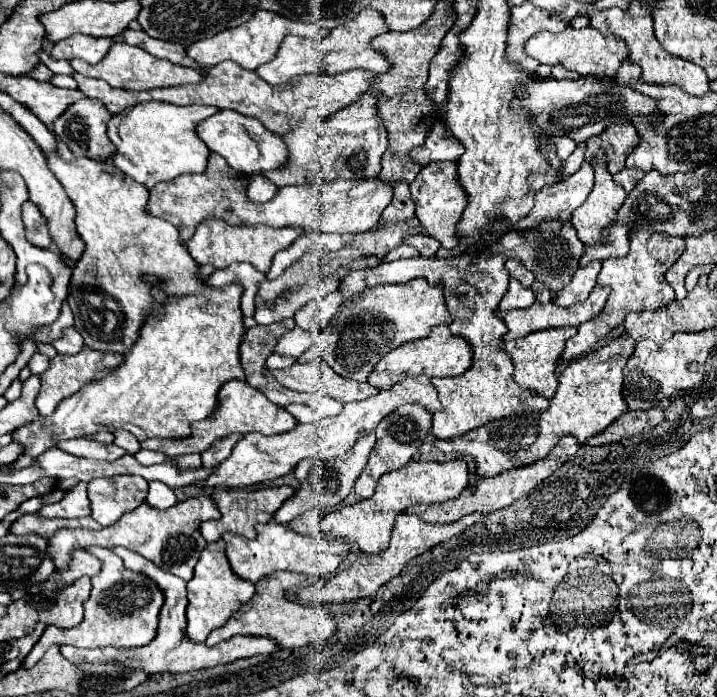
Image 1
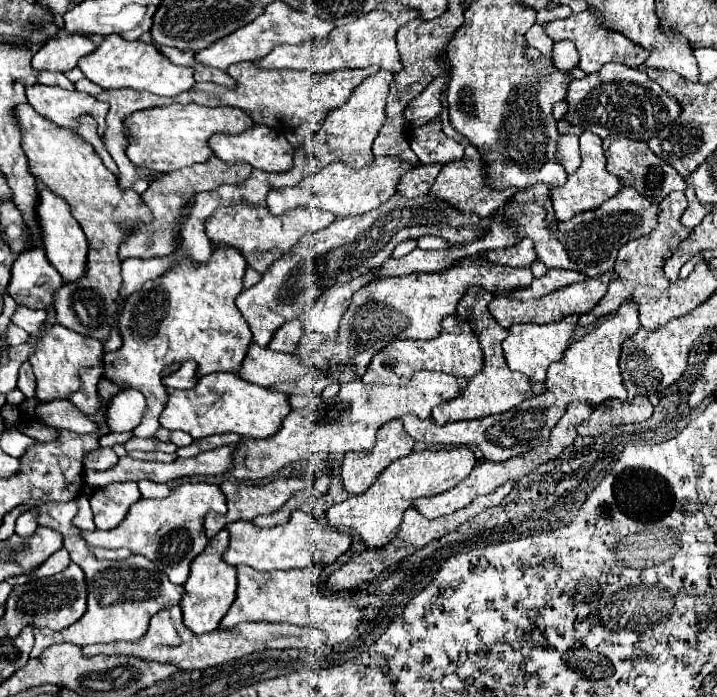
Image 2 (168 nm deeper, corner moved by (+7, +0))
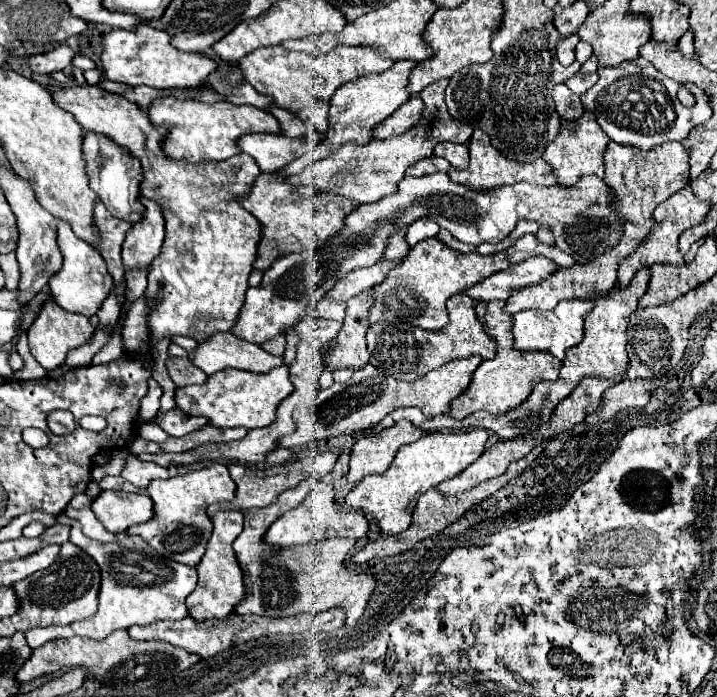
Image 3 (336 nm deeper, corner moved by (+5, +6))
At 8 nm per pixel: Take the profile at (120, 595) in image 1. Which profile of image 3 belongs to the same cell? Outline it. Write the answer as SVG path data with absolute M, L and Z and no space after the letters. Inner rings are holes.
M60 512L58 516L54 516L58 524L68 524L70 526L70 542L80 546L100 568L100 592L98 592L98 610L94 616L86 618L86 620L78 620L74 624L68 626L46 626L46 628L34 628L30 632L26 632L26 642L30 644L32 650L40 648L42 644L54 640L54 638L72 638L72 636L84 636L84 634L100 634L100 636L92 636L94 640L104 640L108 634L116 632L116 630L126 630L134 624L138 626L148 626L152 622L158 620L178 620L188 616L186 610L186 596L196 588L196 568L178 564L174 560L162 558L158 552L154 552L154 548L150 548L140 536L120 536L118 542L114 544L100 544L96 540L90 540L82 534L82 526L78 526L78 520L68 518L64 512Z

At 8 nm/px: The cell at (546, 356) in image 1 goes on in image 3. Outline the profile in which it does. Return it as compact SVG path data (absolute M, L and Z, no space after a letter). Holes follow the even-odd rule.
M564 300L558 308L550 312L524 310L512 316L512 334L514 334L514 350L518 352L550 352L558 360L566 358L566 352L582 342L584 336L584 318L594 308L590 300Z

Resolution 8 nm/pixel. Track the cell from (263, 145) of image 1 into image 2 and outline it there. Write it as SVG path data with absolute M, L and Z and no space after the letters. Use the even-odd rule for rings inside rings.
M252 126L244 134L238 134L238 136L216 134L210 138L210 148L214 150L214 156L218 156L220 160L224 160L228 164L248 162L252 168L258 168L264 172L286 172L292 168L294 148L290 146L290 142L284 138L282 132L278 132L278 130L270 132L268 126Z

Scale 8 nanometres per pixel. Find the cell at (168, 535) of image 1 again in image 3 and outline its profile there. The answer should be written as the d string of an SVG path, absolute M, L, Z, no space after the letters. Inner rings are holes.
M212 464L202 470L188 472L184 476L172 476L168 480L152 480L148 484L148 494L154 500L154 516L152 520L130 526L126 536L140 536L146 540L158 554L186 564L196 566L206 552L208 538L212 534L212 522L206 524L208 514L206 508L214 502L230 502L234 498L236 484L232 482L228 468L224 464Z

